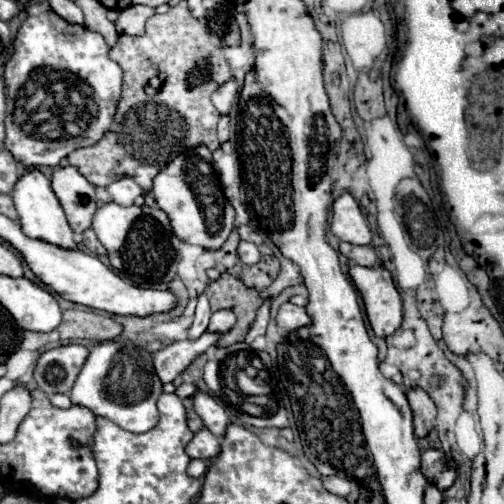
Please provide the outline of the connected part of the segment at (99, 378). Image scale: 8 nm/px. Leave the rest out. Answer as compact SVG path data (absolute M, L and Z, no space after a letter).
M104 342L90 350L90 356L76 378L70 400L88 408L94 416L104 416L128 432L148 432L158 424L156 400L162 394L162 382L154 372L152 356L134 344Z

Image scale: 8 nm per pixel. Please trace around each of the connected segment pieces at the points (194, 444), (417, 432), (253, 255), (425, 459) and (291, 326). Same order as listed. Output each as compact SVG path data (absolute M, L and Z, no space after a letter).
M202 428L194 434L194 438L186 444L186 454L190 458L214 458L218 456L220 452L220 442L218 438L208 430L208 428Z
M410 388L406 392L410 408L414 412L414 436L424 438L434 428L436 418L436 404L422 388Z
M242 240L242 242L240 242L240 246L238 246L238 258L240 258L240 262L242 262L242 264L252 266L252 264L256 264L256 262L260 260L260 252L258 252L256 244Z
M426 450L422 454L422 474L440 492L448 490L456 482L456 468L448 468L444 452L438 450Z
M284 302L278 310L278 326L284 332L294 332L296 328L302 328L310 324L310 316L304 312L304 308L292 304L292 302Z

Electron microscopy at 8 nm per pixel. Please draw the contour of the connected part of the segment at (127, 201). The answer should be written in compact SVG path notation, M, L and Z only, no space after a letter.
M120 178L120 180L112 182L106 190L112 196L112 202L116 202L120 206L132 206L134 198L138 194L142 194L142 188L134 180L128 180L128 178Z

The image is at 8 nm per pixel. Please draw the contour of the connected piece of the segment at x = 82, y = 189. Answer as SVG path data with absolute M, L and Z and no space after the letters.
M72 166L54 170L52 190L58 196L68 222L76 234L90 228L92 216L96 212L94 186Z

